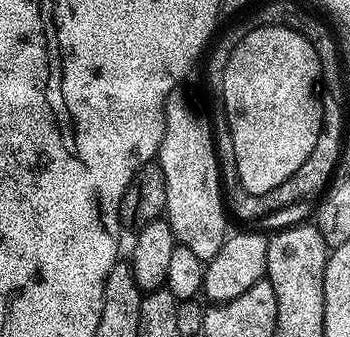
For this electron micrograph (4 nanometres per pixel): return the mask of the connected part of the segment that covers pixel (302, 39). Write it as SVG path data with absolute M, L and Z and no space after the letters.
M280 25L264 26L257 27L254 31L252 29L246 30L245 36L231 53L230 61L228 61L223 73L223 85L220 88L223 92L231 138L235 145L235 161L238 165L237 180L242 189L252 195L262 195L279 185L283 185L283 181L287 181L287 177L291 177L291 173L295 173L295 169L299 169L299 165L303 165L303 161L307 161L307 157L311 157L311 149L315 149L315 141L319 141L321 116L323 114L322 100L320 98L317 100L317 75L320 76L322 74L321 61L317 58L317 54L309 38L306 35L300 35L298 31L291 30L290 27Z

